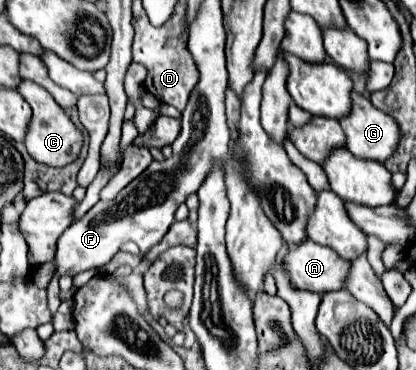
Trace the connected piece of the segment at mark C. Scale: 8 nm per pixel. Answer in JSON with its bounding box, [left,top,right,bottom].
[17,80,83,166]

